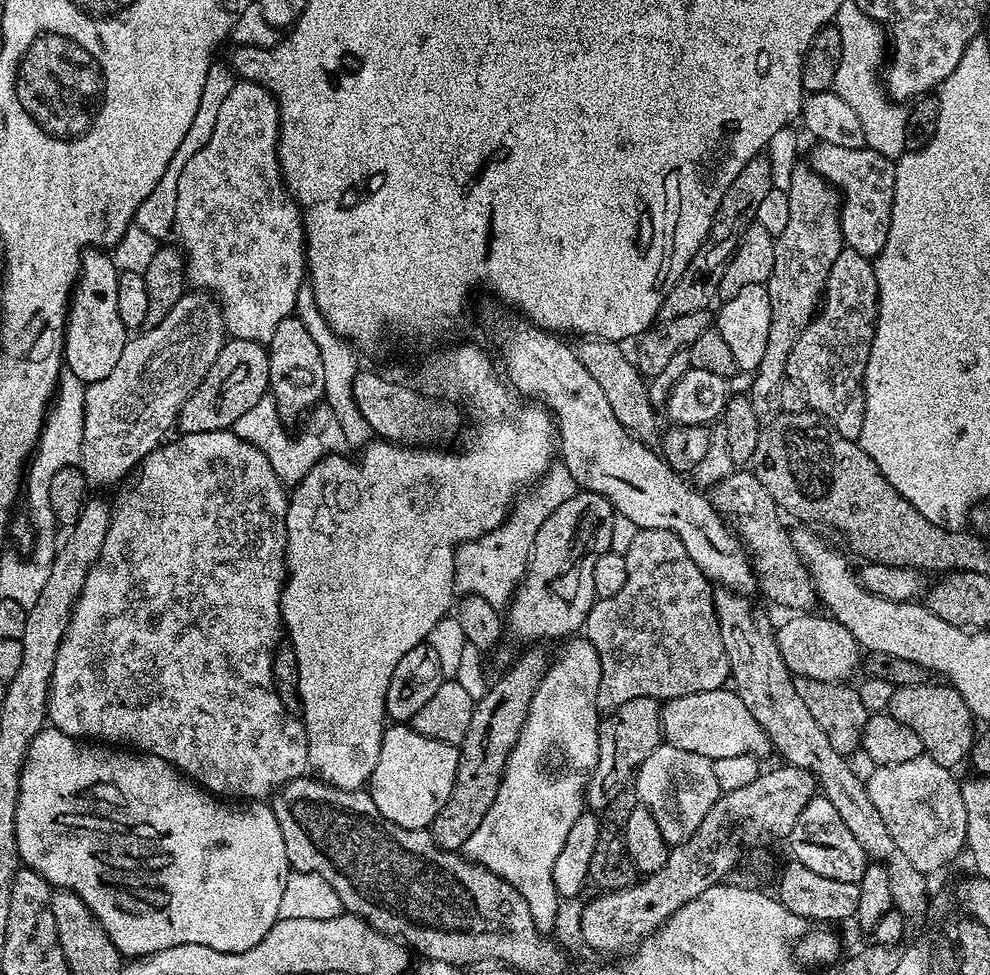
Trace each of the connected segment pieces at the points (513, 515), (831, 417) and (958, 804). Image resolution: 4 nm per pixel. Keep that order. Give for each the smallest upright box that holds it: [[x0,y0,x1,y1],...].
[[456,462,577,605],[787,247,878,441],[866,755,968,875]]

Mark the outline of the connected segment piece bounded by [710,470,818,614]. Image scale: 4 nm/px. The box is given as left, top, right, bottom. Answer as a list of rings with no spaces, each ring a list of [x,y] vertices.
[[[737,470],[730,474],[722,482],[714,485],[710,492],[712,505],[717,512],[728,521],[733,532],[740,537],[741,544],[744,545],[745,552],[748,553],[749,560],[752,561],[752,573],[756,575],[756,587],[759,595],[764,595],[772,604],[777,604],[780,608],[792,608],[793,613],[804,614],[817,607],[818,597],[816,588],[812,585],[812,575],[808,573],[808,565],[802,562],[798,550],[792,545],[792,532],[784,529],[782,513],[776,507],[774,498],[770,498],[770,490],[758,482],[756,473],[751,470]]]

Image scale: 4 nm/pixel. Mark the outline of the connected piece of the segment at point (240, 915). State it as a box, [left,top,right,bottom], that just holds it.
[16,754,290,958]

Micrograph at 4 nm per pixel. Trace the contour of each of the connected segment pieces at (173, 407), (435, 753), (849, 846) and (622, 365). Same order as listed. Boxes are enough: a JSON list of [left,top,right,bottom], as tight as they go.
[[78,290,225,489],[370,722,460,829],[786,794,870,884],[576,338,658,442]]

